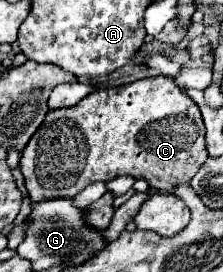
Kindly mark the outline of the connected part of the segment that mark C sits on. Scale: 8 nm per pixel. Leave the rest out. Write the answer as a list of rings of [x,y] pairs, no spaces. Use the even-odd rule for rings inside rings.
[[[150,77],[124,87],[96,89],[70,109],[50,111],[22,149],[20,167],[28,195],[38,203],[52,197],[76,197],[86,185],[110,181],[120,175],[132,175],[134,179],[142,177],[150,187],[174,193],[178,185],[192,181],[206,159],[206,127],[198,105],[170,77]]]

